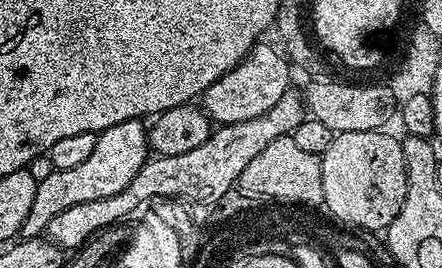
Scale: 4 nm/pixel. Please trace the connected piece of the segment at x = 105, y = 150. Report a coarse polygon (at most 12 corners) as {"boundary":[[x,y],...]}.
{"boundary":[[141,120],[98,134],[86,162],[39,180],[21,236],[120,195],[150,152]]}

